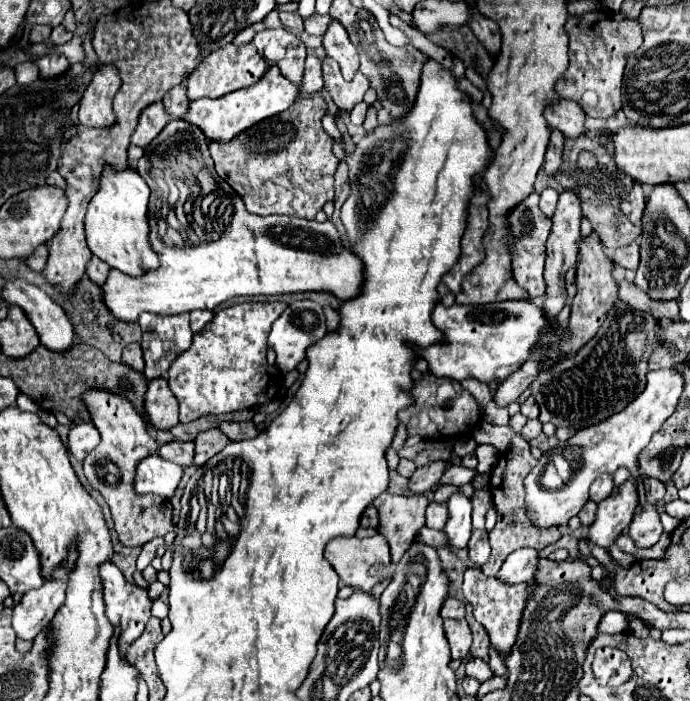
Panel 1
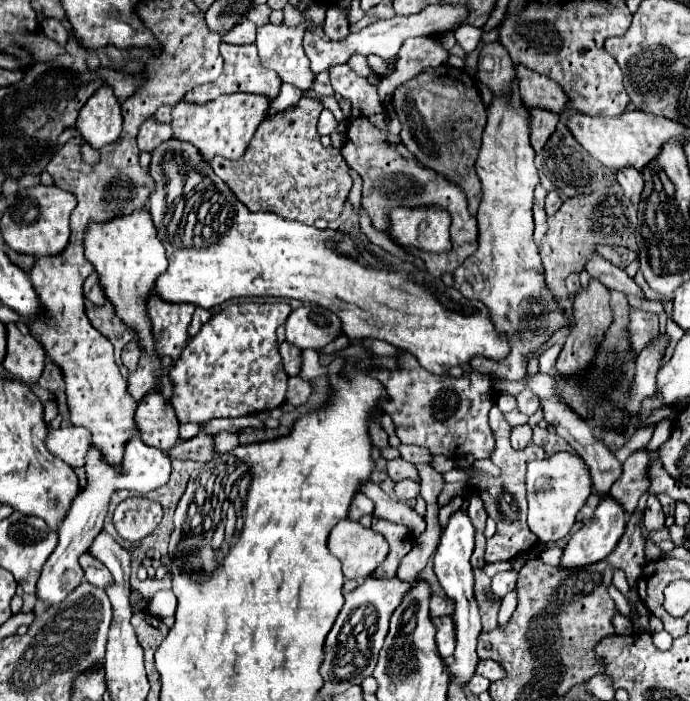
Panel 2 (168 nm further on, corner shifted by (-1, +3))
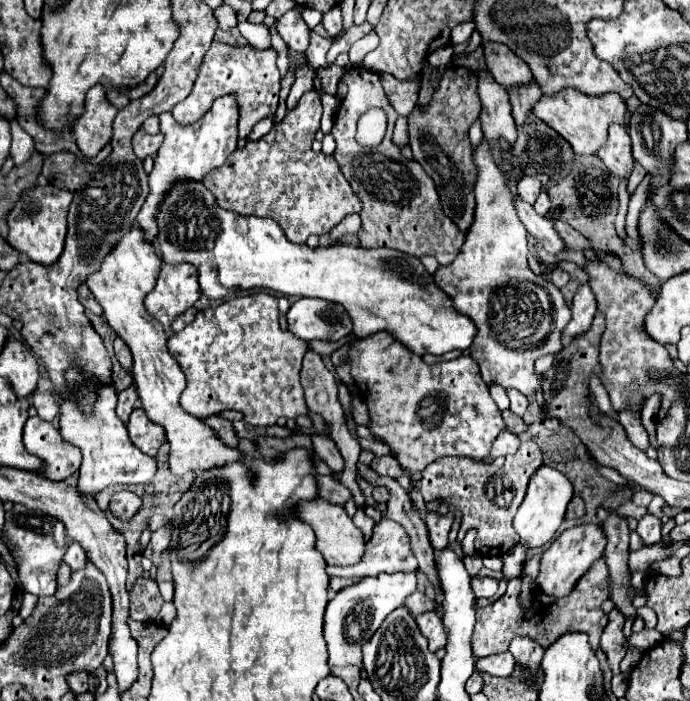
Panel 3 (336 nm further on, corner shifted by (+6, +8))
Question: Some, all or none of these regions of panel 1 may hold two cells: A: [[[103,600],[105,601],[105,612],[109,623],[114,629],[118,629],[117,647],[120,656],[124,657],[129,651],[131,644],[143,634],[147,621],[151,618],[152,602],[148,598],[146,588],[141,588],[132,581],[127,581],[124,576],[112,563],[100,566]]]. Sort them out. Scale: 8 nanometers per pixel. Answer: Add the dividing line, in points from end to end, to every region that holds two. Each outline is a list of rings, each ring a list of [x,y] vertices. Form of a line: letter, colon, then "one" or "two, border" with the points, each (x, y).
A: one

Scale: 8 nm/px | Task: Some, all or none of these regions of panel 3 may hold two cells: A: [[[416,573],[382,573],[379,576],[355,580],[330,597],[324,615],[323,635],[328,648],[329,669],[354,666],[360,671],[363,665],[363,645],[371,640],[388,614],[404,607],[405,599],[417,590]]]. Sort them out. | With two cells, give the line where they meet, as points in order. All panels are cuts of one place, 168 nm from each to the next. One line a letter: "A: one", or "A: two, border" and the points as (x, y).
A: one

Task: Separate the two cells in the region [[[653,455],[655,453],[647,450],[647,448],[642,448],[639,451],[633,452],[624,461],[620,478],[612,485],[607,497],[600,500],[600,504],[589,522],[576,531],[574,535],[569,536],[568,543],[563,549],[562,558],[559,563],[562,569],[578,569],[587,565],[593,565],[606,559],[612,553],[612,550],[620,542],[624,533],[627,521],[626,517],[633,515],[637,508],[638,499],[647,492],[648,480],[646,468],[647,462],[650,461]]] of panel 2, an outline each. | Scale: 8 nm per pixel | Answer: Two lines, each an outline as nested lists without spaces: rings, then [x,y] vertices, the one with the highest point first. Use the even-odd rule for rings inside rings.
[[[647,448],[633,452],[624,461],[620,478],[615,481],[607,494],[611,500],[615,500],[619,504],[626,517],[633,515],[637,508],[638,499],[647,492],[648,480],[646,468],[647,462],[650,461],[653,455],[655,453],[647,450]]]
[[[609,496],[601,499],[589,522],[576,531],[574,535],[569,536],[568,543],[563,549],[559,566],[562,569],[578,569],[606,559],[612,553],[616,544],[620,542],[625,530],[626,521],[627,518],[623,514],[623,509],[620,508],[615,500],[611,500]]]

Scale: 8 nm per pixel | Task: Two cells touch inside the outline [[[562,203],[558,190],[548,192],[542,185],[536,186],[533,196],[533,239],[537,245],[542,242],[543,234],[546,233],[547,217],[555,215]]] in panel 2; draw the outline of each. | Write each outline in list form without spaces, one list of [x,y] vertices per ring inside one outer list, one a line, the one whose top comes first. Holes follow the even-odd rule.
[[[538,185],[535,188],[533,196],[533,221],[535,223],[533,239],[537,245],[539,242],[542,242],[543,234],[547,230],[547,215],[545,210],[545,197],[547,197],[547,193],[549,192],[542,185]]]
[[[553,190],[547,193],[547,197],[545,197],[545,210],[547,217],[555,215],[562,203],[563,200],[561,200],[558,190]]]

